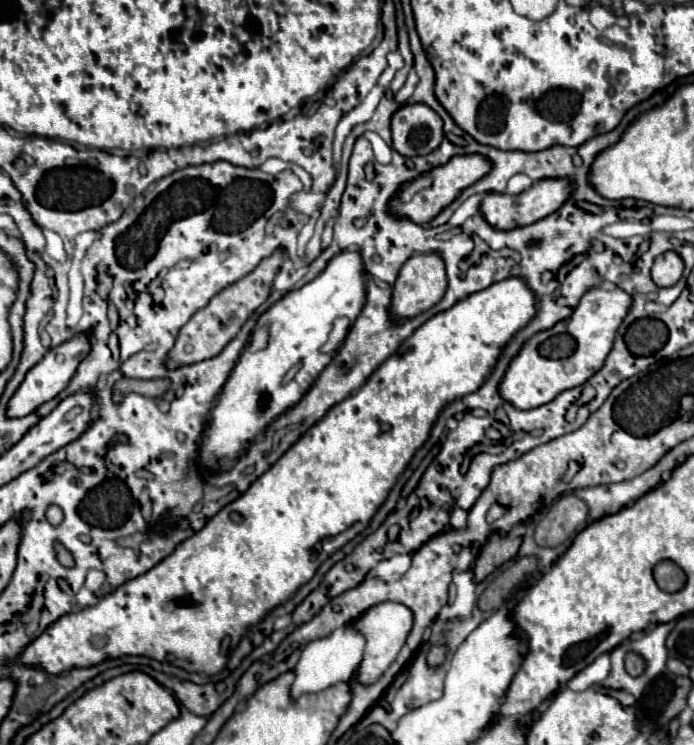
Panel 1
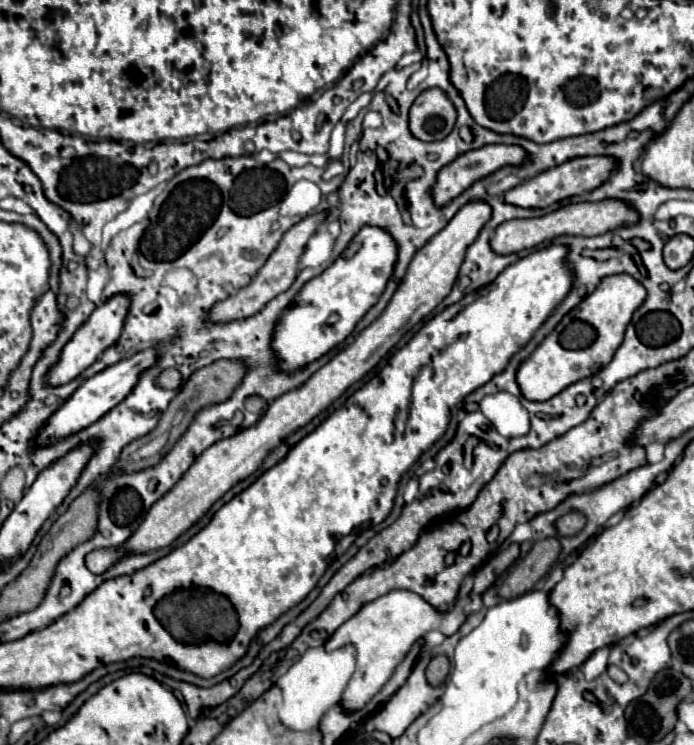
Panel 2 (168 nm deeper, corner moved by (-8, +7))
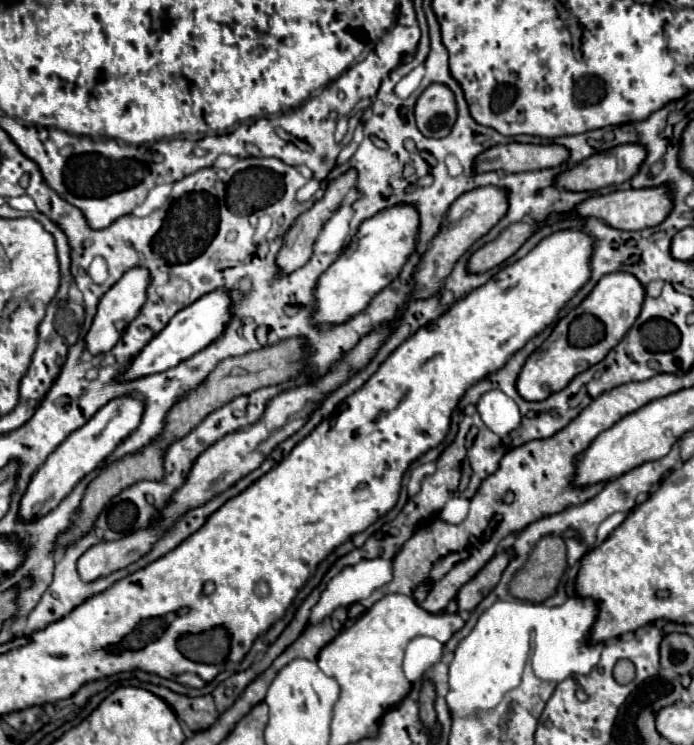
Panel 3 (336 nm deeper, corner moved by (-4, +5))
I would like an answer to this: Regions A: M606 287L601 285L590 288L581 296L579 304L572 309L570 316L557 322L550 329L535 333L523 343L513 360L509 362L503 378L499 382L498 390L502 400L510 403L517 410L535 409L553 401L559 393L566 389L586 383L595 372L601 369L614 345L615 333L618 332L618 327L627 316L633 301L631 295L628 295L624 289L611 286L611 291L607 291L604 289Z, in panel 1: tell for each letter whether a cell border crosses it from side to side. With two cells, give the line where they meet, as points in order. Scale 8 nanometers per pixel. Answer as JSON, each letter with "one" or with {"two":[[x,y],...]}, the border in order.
{"A":"one"}

